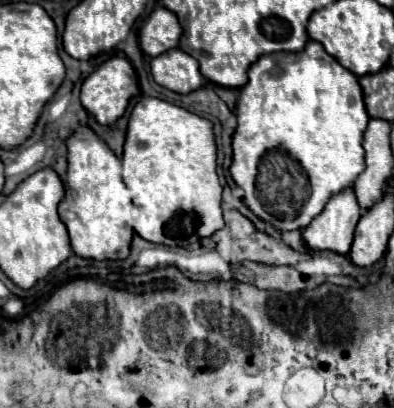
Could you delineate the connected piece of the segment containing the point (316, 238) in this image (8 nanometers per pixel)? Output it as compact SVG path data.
M347 188L329 198L321 216L313 218L313 222L301 232L301 236L313 250L331 250L345 256L351 248L359 218L361 208L353 190Z

